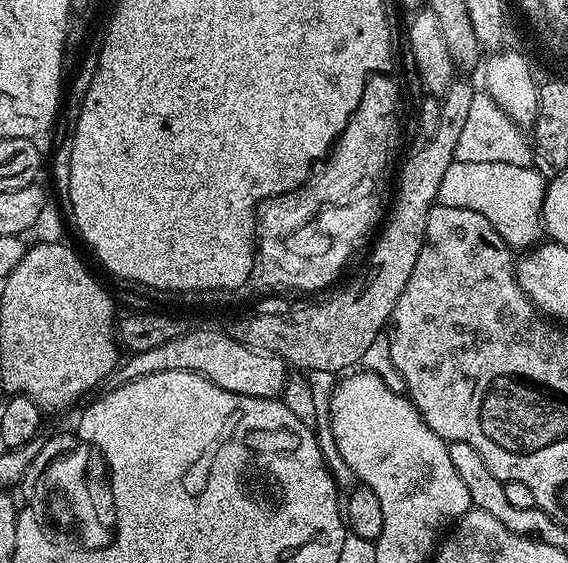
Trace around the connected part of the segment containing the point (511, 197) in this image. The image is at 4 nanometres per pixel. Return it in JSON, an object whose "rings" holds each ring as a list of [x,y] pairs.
{"rings":[[[455,161],[448,165],[444,173],[444,181],[440,181],[440,193],[438,203],[452,205],[456,209],[472,209],[472,213],[480,213],[504,237],[504,241],[512,249],[529,249],[543,238],[544,228],[542,225],[542,206],[546,196],[547,176],[538,172],[534,166],[521,167],[520,165],[501,164],[493,162],[469,162]]]}

